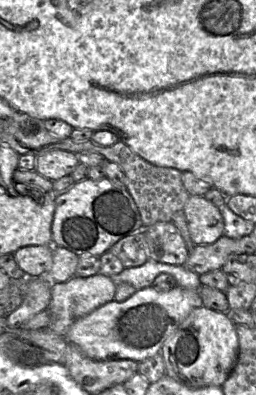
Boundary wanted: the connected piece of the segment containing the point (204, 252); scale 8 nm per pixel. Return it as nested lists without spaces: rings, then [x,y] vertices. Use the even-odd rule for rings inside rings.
[[[223,235],[212,244],[195,245],[191,248],[189,257],[182,266],[199,276],[221,269],[229,256],[234,254],[235,240]]]

